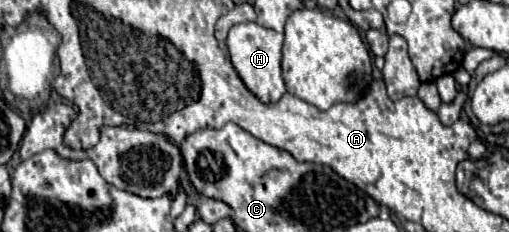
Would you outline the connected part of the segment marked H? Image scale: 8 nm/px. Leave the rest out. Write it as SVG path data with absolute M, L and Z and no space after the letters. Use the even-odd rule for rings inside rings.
M258 23L234 25L226 39L236 73L240 75L240 79L244 81L248 91L252 91L252 95L256 95L266 105L278 103L280 97L286 93L281 70L283 42L284 34L272 31L272 29L264 29Z

